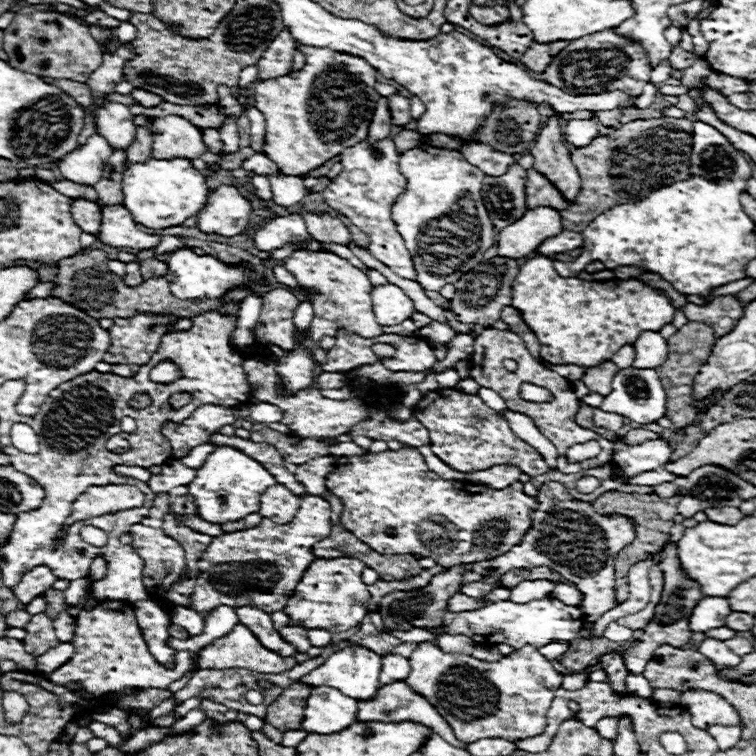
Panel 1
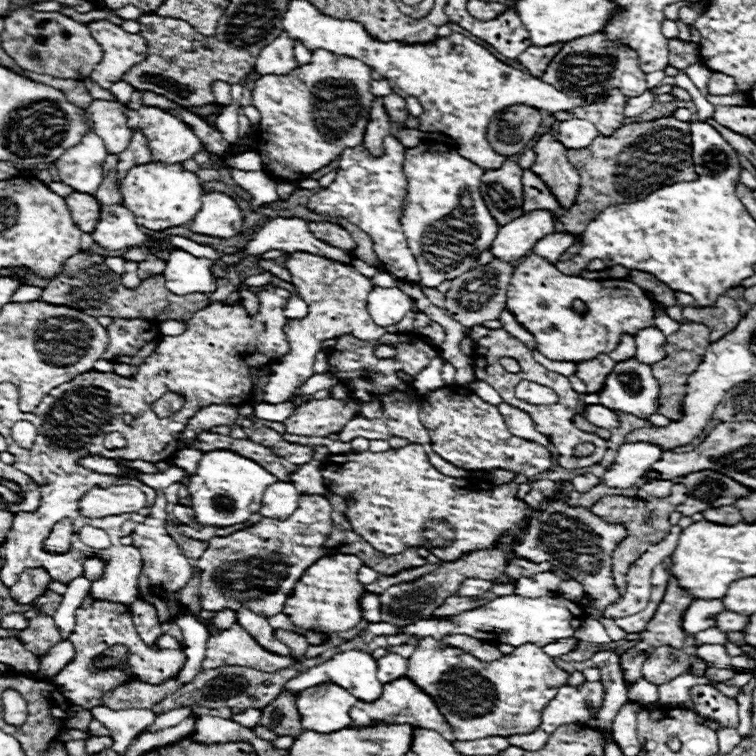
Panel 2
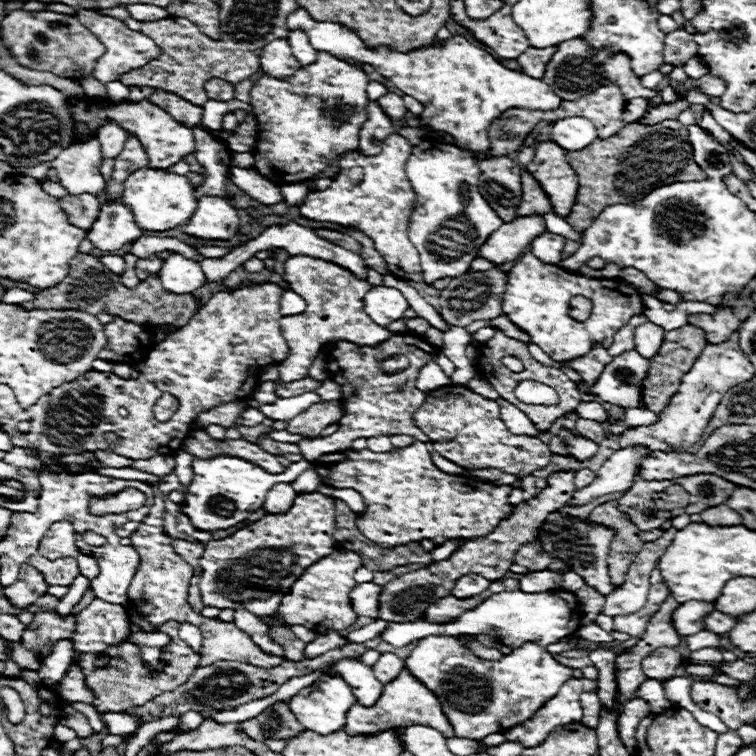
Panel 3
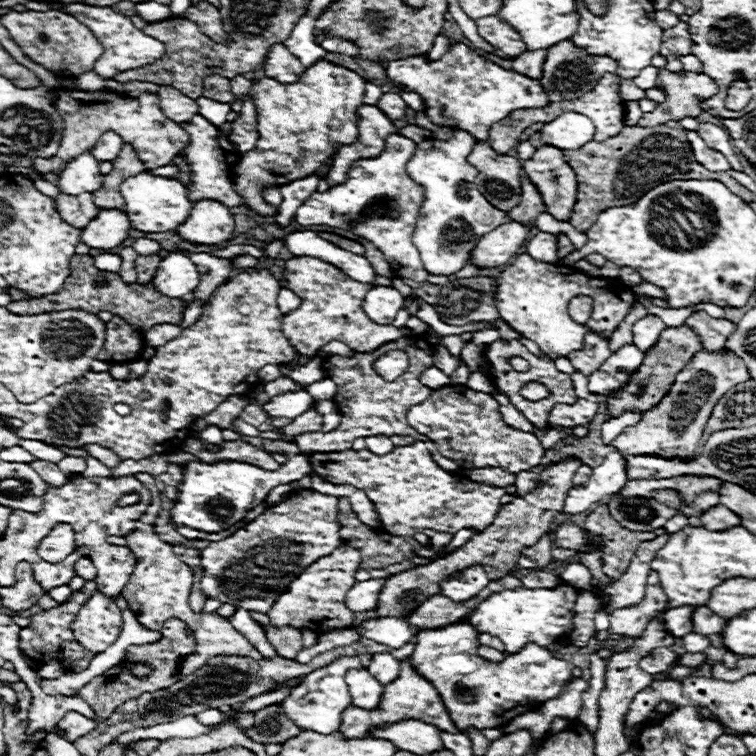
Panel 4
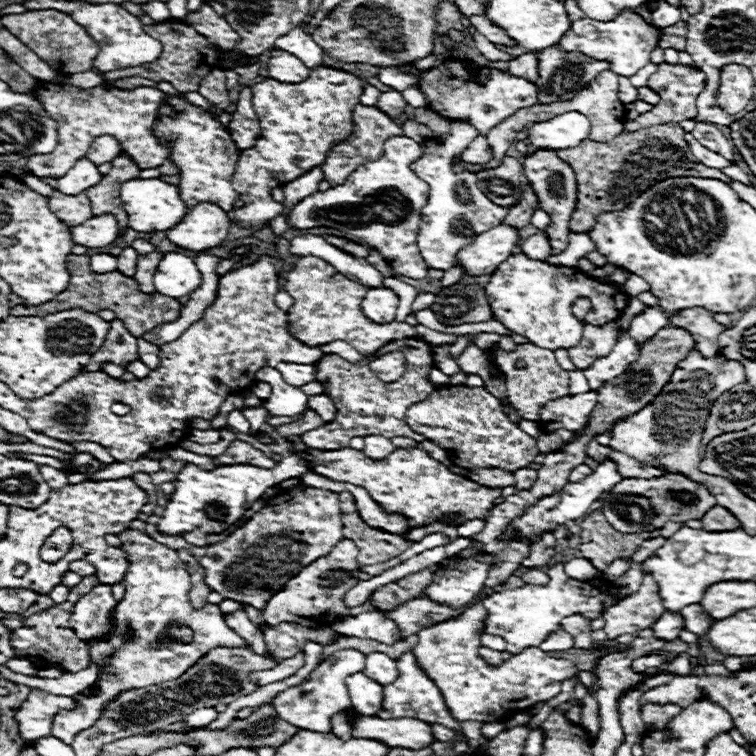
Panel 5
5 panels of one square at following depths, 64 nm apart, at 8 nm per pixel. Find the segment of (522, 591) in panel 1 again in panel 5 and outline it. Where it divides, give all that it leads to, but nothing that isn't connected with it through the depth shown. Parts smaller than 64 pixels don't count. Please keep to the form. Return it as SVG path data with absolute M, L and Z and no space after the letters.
M530 568L526 574L522 574L522 580L524 580L524 584L534 584L534 586L540 584L540 586L544 586L544 582L550 582L550 576L540 568Z

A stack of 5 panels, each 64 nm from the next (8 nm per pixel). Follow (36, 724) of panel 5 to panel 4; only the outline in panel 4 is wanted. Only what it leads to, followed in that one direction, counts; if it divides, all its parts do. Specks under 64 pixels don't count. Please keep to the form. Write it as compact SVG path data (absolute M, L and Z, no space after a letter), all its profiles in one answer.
M28 666L25 673L18 673L32 692L32 706L30 706L30 722L26 734L32 735L38 728L46 728L48 732L62 720L64 712L80 712L85 716L98 721L94 710L82 698L72 696L46 696L40 688L40 680L37 671Z

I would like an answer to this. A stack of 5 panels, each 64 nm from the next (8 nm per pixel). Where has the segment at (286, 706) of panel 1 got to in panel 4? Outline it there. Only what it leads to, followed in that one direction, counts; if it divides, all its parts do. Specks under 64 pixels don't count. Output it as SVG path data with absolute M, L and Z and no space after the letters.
M274 704L274 706L266 706L264 710L256 712L256 728L252 732L246 732L252 740L256 742L286 742L288 738L292 738L294 734L300 734L300 726L296 726L286 714L284 710Z

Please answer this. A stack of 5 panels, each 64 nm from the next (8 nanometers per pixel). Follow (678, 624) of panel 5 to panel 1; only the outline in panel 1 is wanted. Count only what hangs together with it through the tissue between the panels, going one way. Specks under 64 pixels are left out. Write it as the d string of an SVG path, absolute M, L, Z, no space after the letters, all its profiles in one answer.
M702 598L692 610L690 628L692 632L706 632L724 626L724 618L732 614L728 598Z

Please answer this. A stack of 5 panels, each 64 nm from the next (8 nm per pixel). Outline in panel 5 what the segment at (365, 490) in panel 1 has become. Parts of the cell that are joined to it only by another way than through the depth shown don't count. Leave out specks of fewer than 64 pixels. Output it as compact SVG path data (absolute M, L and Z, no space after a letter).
M298 436L288 438L288 446L296 448L296 454L308 462L312 472L334 482L350 482L354 486L366 488L386 514L402 514L408 520L408 530L428 526L452 514L458 514L458 526L474 518L488 520L492 508L496 506L494 500L502 496L500 488L488 488L450 472L446 466L430 458L422 444L416 448L396 448L382 460L372 460L364 452L352 448L326 452L312 450L304 446Z

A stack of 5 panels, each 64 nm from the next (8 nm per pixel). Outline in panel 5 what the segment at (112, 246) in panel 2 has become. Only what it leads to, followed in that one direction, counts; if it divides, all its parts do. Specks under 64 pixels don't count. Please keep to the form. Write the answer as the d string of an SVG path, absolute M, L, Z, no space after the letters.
M112 214L92 216L88 222L74 226L72 236L76 244L82 244L86 248L104 248L116 242L118 238L118 220Z

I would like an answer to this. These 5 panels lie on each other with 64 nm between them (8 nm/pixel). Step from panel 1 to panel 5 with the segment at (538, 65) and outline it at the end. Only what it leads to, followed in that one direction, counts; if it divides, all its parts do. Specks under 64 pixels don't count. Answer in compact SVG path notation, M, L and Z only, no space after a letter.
M528 52L510 60L510 66L506 72L526 78L528 82L536 82L538 80L538 52Z

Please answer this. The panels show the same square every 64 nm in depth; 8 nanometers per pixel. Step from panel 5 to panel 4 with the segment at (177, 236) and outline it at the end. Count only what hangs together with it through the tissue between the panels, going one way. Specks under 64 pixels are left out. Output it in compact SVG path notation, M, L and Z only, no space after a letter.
M218 200L194 202L188 222L176 228L176 232L194 244L220 244L234 234L234 214Z

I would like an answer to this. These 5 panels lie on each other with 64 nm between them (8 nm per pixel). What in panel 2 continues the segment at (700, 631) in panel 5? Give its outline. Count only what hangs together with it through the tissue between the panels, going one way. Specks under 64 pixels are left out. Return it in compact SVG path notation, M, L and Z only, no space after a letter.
M722 612L716 616L716 628L724 632L742 632L748 622L750 622L748 616L736 612Z

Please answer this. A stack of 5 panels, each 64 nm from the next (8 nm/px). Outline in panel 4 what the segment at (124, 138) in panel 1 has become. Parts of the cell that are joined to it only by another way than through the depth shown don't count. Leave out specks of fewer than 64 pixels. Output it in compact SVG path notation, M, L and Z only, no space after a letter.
M108 130L108 132L104 132L104 134L100 136L100 140L94 144L94 156L96 156L98 162L114 160L116 154L122 150L122 146L124 146L124 140L122 140L116 132Z

